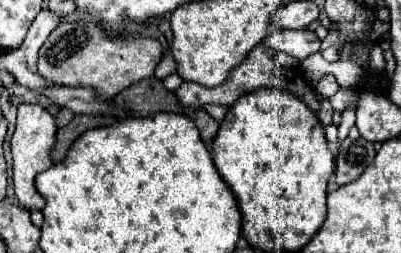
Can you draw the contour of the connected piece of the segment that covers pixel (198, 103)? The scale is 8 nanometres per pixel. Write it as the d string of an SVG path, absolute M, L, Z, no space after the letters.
M256 45L250 53L248 53L248 57L230 73L230 79L226 81L226 83L222 83L222 85L218 85L218 87L204 87L204 85L198 85L198 83L182 83L180 85L180 89L176 91L176 97L180 99L180 103L184 103L184 105L192 105L192 107L204 107L204 105L234 105L236 103L236 99L240 99L242 95L246 95L246 93L252 93L252 91L256 91L256 89L260 89L260 87L276 87L276 89L286 89L286 91L290 91L290 93L294 93L296 97L300 97L314 113L318 113L320 111L320 103L314 99L314 93L312 93L312 87L306 83L306 79L302 77L292 77L292 81L288 81L286 77L284 77L284 73L274 65L274 55L276 55L276 51L274 51L274 47L266 47L266 45Z

